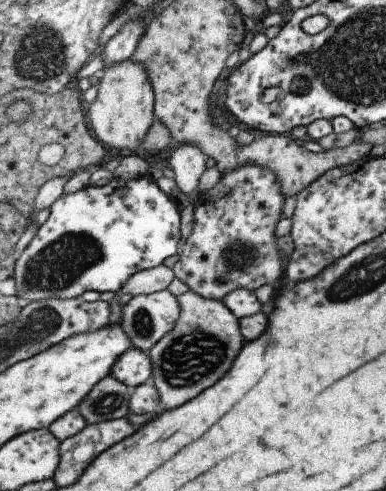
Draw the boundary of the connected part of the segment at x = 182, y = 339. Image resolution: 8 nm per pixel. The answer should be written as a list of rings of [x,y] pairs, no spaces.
[[[189,289],[178,296],[178,302],[181,306],[179,321],[149,352],[153,362],[152,383],[162,390],[162,404],[166,410],[182,406],[198,392],[214,384],[228,370],[242,346],[236,326],[238,318],[222,301],[202,298]]]

